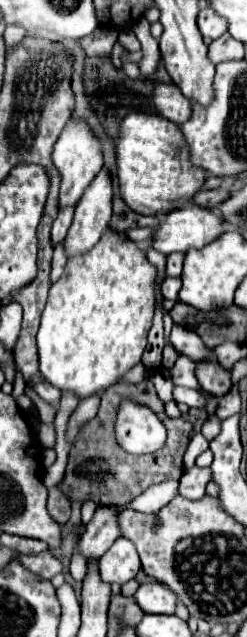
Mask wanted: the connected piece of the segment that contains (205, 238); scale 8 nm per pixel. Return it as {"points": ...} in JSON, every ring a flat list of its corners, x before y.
{"points":[[188,204,186,208,172,210,154,234,154,248,164,254,188,252,190,248,202,248,224,234,224,218,202,206]]}

